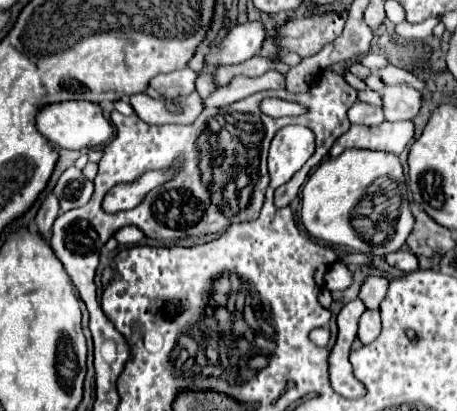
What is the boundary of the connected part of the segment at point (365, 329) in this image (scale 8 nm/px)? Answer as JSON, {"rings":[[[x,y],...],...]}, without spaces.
{"rings":[[[366,310],[358,324],[358,338],[364,344],[372,343],[380,334],[381,319],[379,310]]]}

